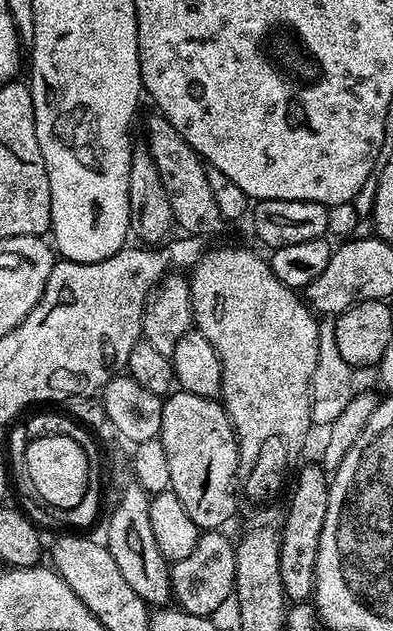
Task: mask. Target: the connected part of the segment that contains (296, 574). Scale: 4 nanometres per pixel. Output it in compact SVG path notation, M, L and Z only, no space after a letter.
M319 464L305 467L295 482L287 516L281 521L279 543L281 584L287 594L288 603L306 602L314 595L317 548L321 544L321 528L325 528L325 512L329 512L330 491L328 471Z

